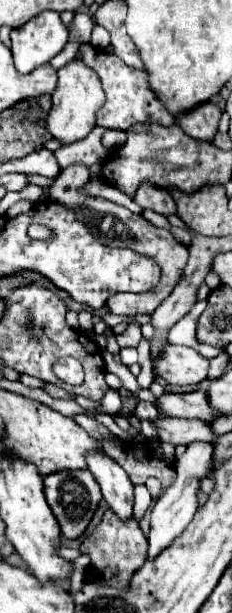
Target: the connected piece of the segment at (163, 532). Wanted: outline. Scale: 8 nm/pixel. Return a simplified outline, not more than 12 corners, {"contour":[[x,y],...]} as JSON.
{"contour":[[191,443],[151,511],[155,559],[191,523],[213,445]]}

